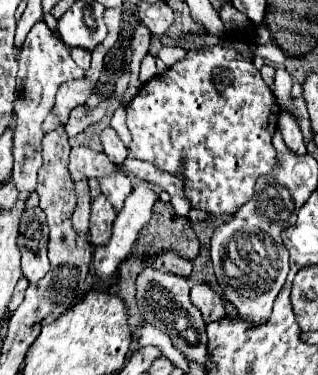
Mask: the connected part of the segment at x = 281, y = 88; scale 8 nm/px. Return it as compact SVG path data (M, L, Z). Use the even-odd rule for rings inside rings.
M277 68L275 70L275 80L271 84L271 90L273 90L273 94L275 94L275 98L277 98L279 104L283 104L283 106L291 106L293 104L291 86L293 86L291 74L285 68Z

